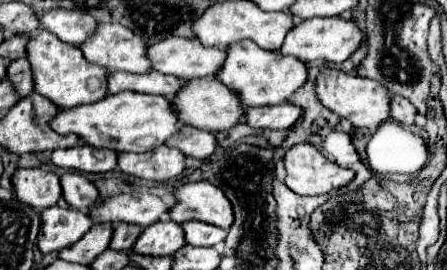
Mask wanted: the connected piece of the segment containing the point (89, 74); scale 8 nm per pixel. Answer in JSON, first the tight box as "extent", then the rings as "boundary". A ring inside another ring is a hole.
{"extent":[26,30,108,108],"boundary":[[[42,30],[40,34],[32,36],[26,44],[26,58],[32,68],[34,78],[34,90],[54,102],[58,108],[74,108],[82,104],[92,104],[106,96],[108,84],[106,84],[106,70],[102,66],[92,66],[86,62],[86,58],[80,54],[78,46],[68,46],[60,42],[54,34],[48,34],[48,30]]]}

